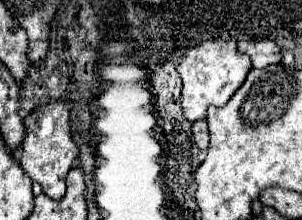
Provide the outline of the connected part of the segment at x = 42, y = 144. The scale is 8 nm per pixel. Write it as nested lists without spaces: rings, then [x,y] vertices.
[[[52,101],[48,105],[36,107],[26,119],[26,137],[22,141],[22,157],[20,165],[24,171],[28,171],[30,179],[38,181],[44,189],[44,193],[52,199],[62,199],[66,193],[64,179],[68,171],[72,169],[76,157],[78,157],[78,145],[72,139],[72,129],[70,129],[70,113],[74,109],[72,101]]]

